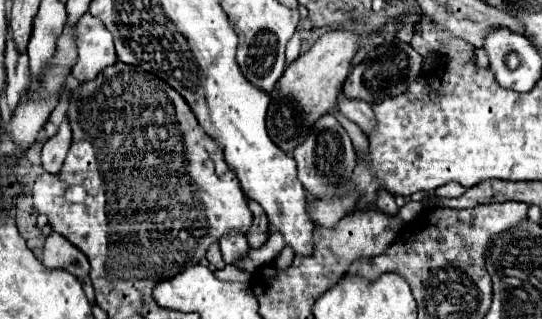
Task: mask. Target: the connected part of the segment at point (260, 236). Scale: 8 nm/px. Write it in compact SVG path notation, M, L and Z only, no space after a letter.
M247 200L249 202L249 208L255 216L251 228L249 228L249 234L247 236L247 242L251 248L261 248L269 236L269 228L267 228L267 216L265 216L265 210L261 210L261 206L257 206L253 200Z

